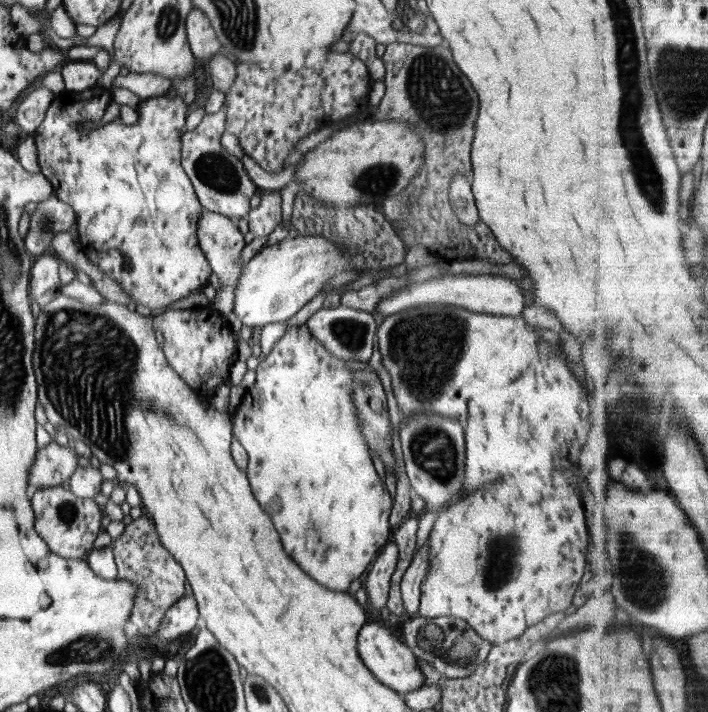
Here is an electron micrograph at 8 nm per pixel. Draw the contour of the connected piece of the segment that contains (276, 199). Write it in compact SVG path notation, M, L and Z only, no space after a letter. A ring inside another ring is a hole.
M259 189L255 203L248 213L250 232L256 238L268 236L276 226L282 224L282 198L280 191Z

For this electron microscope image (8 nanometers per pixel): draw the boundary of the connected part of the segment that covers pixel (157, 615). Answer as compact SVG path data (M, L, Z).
M147 513L126 525L122 535L112 542L112 554L118 568L116 579L135 584L137 589L129 621L138 626L140 634L156 634L158 627L162 626L164 613L184 596L187 578L182 565L162 546L154 521Z

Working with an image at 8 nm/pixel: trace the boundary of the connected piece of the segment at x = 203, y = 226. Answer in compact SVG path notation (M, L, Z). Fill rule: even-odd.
M202 209L200 217L198 217L198 244L200 244L213 272L222 282L222 288L216 294L212 306L218 313L227 316L231 312L232 305L234 305L234 297L236 297L234 296L234 289L236 289L238 277L246 265L240 260L241 250L247 244L244 241L244 234L240 232L234 219L208 209Z

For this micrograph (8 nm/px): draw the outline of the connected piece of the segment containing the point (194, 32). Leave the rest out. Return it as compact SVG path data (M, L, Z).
M194 6L186 17L186 34L191 51L197 59L210 59L212 55L222 51L208 17Z

